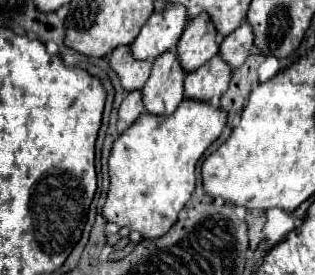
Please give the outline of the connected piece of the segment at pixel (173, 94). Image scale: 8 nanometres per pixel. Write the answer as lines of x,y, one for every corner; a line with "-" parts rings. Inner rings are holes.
175,48
157,56
153,62
153,72
143,86
145,112
161,116
173,114
185,96
183,80
185,72
179,64

